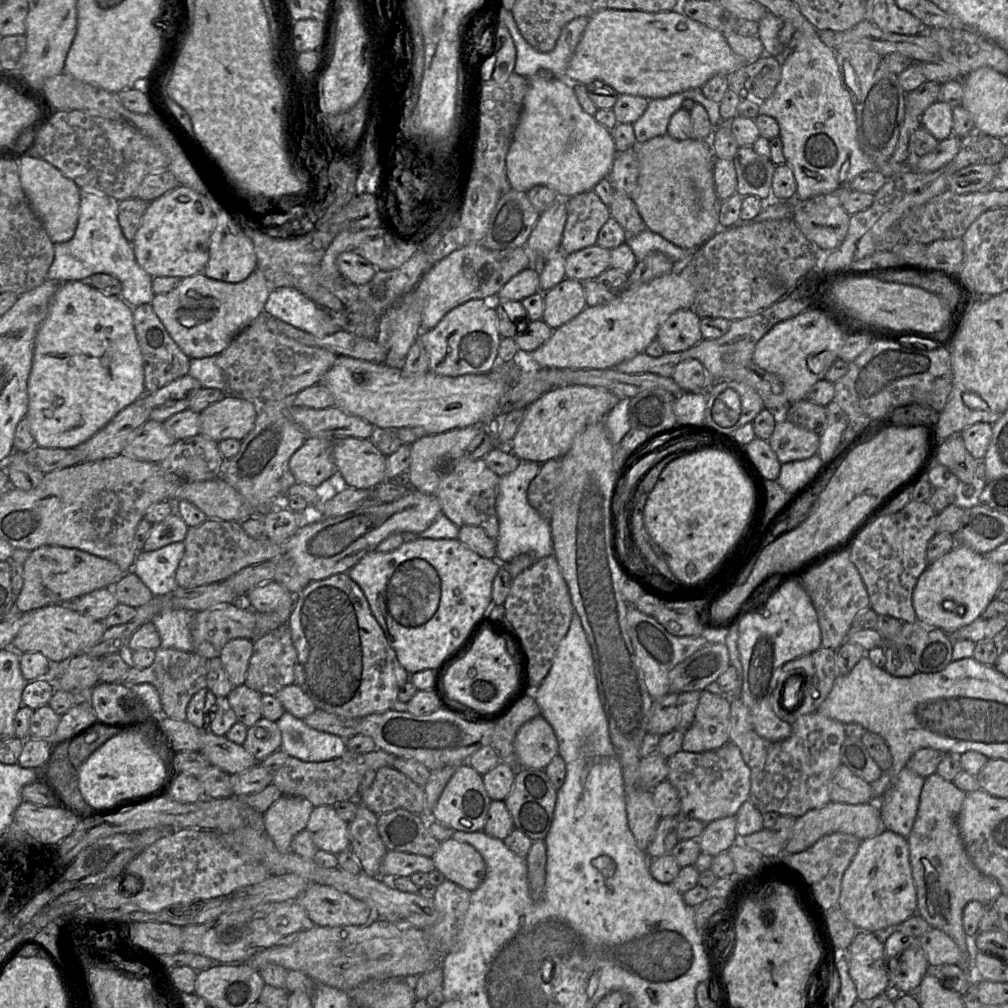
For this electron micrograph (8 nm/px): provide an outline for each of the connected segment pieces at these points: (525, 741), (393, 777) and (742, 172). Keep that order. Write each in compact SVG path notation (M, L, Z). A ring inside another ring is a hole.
M542 715L525 722L517 731L514 751L520 768L544 770L559 755L558 741Z
M392 766L378 769L372 785L359 792L357 800L376 815L396 809L424 815L424 788Z
M752 146L739 147L734 156L737 193L772 199L772 179L776 168L771 158L759 155Z

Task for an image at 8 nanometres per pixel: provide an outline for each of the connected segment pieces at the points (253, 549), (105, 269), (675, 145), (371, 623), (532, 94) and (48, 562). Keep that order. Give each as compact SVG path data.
M206 519L199 526L189 528L183 542L185 552L175 573L177 586L182 588L195 588L222 582L245 567L276 559L284 553L284 543L276 543L269 539L253 539L243 531L239 521Z
M81 191L78 224L71 240L54 243L54 260L48 270L47 279L52 282L87 281L96 273L116 277L122 284L121 298L131 307L150 304L154 297L153 277L137 262L132 243L122 233L118 221L116 199L96 191Z
M695 103L690 111L692 121L692 138L677 140L668 133L637 143L634 150L640 162L637 186L630 198L636 204L646 228L658 233L673 244L685 249L698 249L720 228L719 215L721 200L717 195L714 181L714 153L710 138L715 127L711 124L709 114L700 103Z
M347 573L310 582L295 595L295 604L287 624L297 651L294 684L303 690L317 709L343 718L361 718L391 710L400 688L409 680L410 674L398 662L362 589Z
M537 74L526 78L528 90L506 154L506 175L511 188L526 193L536 185L544 185L564 199L592 190L601 179L608 176L618 153L611 132L581 108L573 83L567 79L544 79Z
M43 545L30 551L23 568L23 586L15 600L15 610L23 613L48 605L69 604L95 590L113 587L125 574L110 560L76 548L54 545Z

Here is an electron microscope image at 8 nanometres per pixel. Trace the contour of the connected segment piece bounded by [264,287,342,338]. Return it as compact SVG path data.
M294 287L272 288L264 312L318 338L342 330L327 311Z

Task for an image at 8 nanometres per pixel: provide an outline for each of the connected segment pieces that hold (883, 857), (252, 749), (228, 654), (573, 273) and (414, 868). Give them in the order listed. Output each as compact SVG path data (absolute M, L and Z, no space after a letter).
M882 829L875 836L862 840L842 877L838 907L858 931L869 932L898 926L917 914L917 893L907 838Z
M262 717L248 728L243 747L258 762L261 762L267 756L279 750L281 743L282 735L277 723Z
M236 638L228 641L222 648L219 657L233 687L245 684L253 645L250 639Z
M597 244L566 254L565 278L587 281L610 267L610 249Z
M387 851L381 866L380 877L391 879L397 876L409 876L416 872L430 873L435 870L431 857L406 852Z

